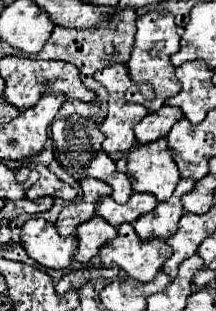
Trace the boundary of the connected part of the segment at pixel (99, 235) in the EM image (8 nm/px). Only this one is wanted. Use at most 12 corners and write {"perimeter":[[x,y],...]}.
{"perimeter":[[92,217],[76,231],[76,261],[88,263],[118,235],[102,217]]}

